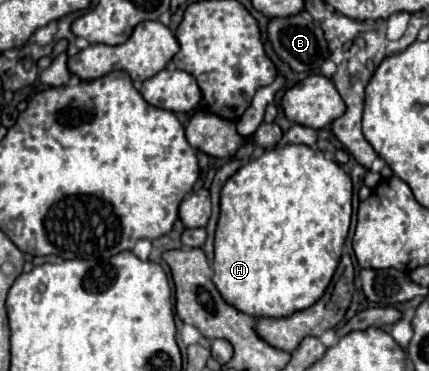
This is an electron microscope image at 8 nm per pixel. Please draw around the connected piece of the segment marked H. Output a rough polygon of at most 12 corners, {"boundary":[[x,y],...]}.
{"boundary":[[286,145],[222,187],[214,285],[252,317],[320,299],[352,181]]}

